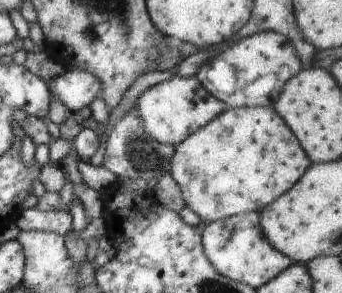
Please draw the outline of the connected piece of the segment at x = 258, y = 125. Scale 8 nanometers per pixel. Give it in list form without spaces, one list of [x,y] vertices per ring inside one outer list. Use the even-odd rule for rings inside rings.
[[[264,105],[229,108],[175,147],[171,176],[181,189],[185,205],[201,221],[213,222],[246,212],[260,214],[264,207],[285,194],[306,173],[311,162],[297,137],[274,108]]]

